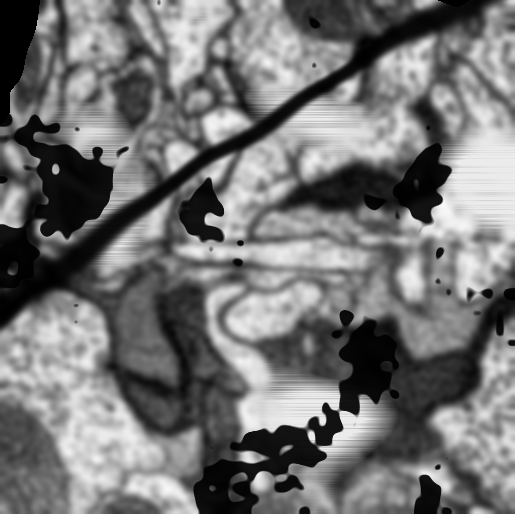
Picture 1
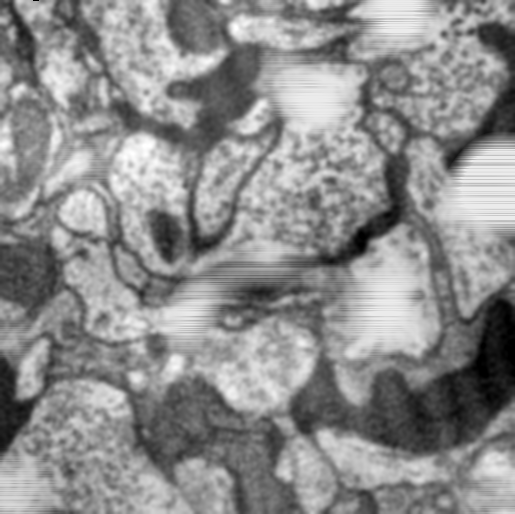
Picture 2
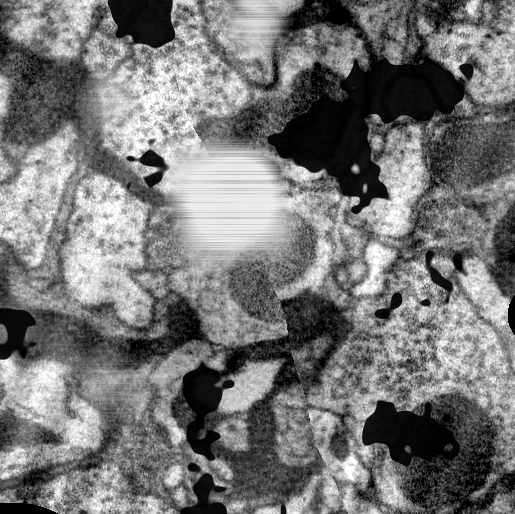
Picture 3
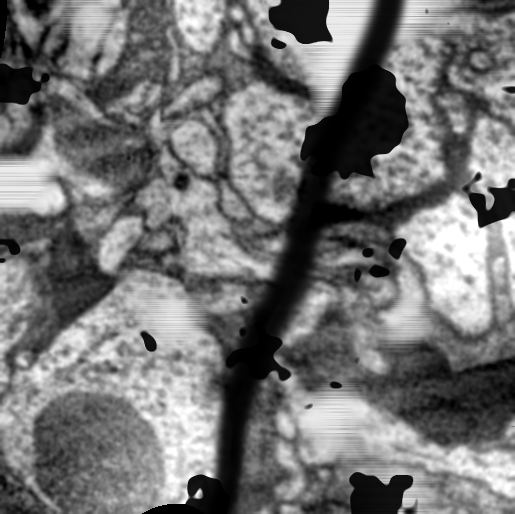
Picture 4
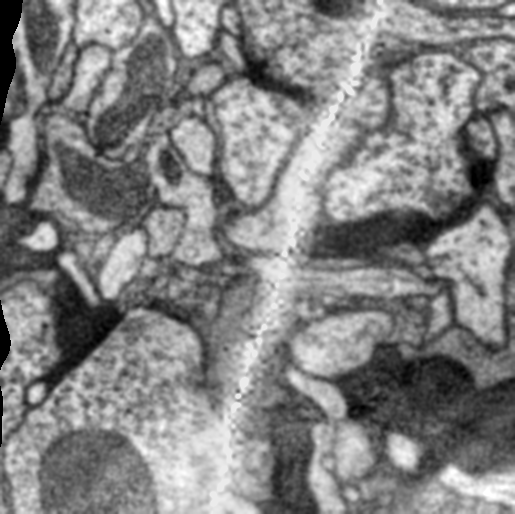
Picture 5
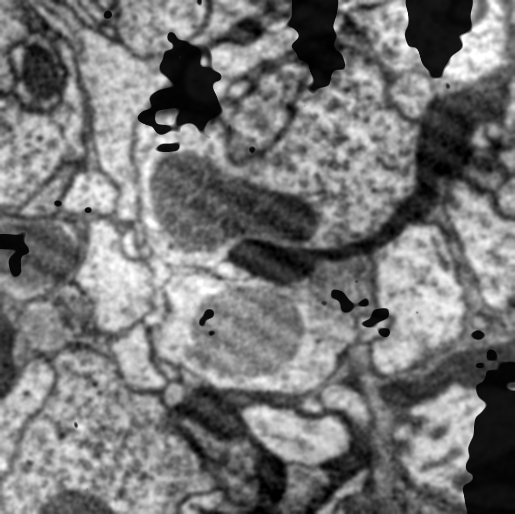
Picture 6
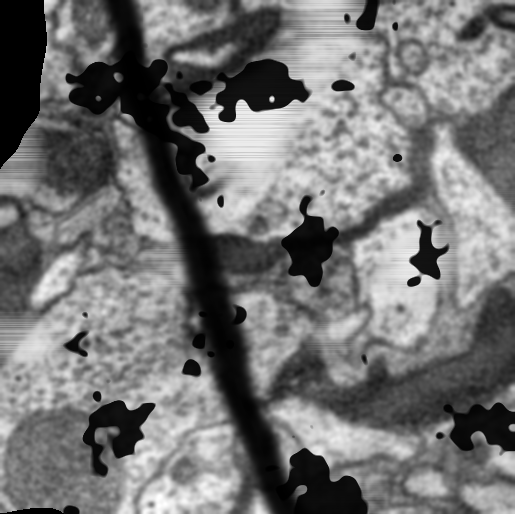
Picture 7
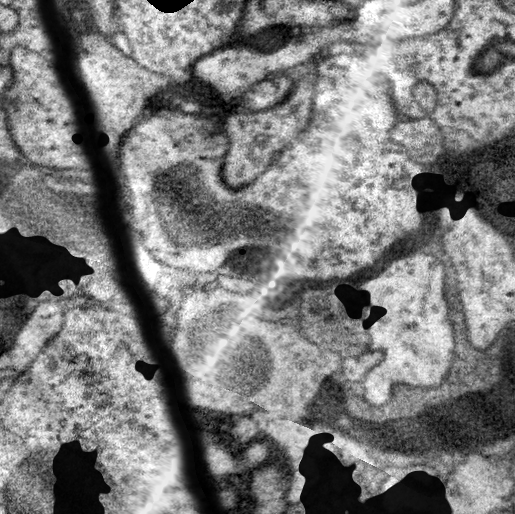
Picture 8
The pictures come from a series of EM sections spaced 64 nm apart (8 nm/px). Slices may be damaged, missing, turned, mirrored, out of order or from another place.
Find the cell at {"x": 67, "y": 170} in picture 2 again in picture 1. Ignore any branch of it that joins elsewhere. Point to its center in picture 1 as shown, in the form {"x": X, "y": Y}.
{"x": 196, "y": 101}

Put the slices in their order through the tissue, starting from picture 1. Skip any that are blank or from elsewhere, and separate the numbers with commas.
1, 5, 4, 2, 7, 8, 3, 6

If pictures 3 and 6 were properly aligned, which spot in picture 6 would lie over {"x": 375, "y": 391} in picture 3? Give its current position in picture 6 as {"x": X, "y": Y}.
{"x": 146, "y": 481}

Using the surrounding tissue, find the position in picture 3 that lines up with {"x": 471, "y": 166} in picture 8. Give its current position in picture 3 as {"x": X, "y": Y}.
{"x": 54, "y": 82}

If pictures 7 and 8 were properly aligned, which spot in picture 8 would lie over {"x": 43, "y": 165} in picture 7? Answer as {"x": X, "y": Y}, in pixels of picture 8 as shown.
{"x": 66, "y": 227}

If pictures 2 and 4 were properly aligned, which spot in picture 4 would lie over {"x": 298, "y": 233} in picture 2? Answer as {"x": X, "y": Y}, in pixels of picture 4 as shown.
{"x": 343, "y": 192}

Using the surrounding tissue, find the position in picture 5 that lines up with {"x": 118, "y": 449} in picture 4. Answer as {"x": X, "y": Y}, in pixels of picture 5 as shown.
{"x": 116, "y": 484}

